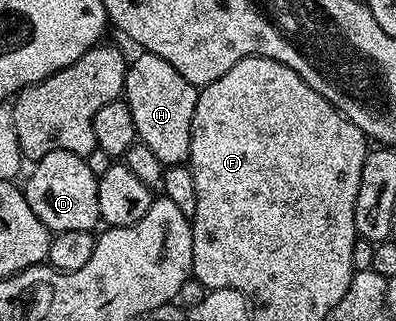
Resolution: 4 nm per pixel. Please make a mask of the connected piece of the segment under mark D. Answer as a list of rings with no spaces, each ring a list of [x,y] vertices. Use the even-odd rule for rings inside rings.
[[[50,151],[46,156],[31,166],[32,174],[28,182],[23,182],[22,188],[26,195],[26,203],[30,203],[30,211],[42,219],[42,223],[52,232],[62,231],[92,231],[101,224],[98,211],[98,179],[93,171],[87,167],[85,158],[70,151]]]

